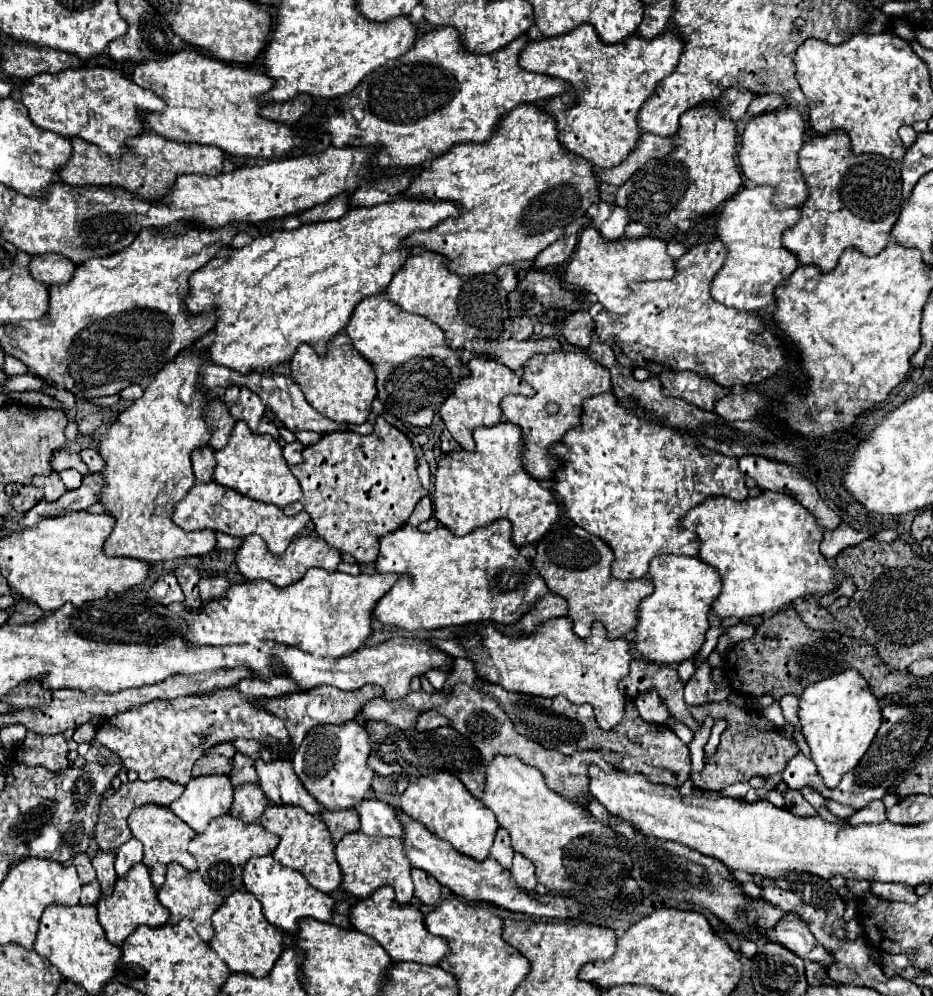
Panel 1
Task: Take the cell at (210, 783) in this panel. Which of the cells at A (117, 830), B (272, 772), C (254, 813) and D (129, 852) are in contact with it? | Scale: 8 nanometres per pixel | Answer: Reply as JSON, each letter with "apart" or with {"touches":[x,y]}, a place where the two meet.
{"A":{"touches":[177,798]},"B":"apart","C":{"touches":[233,799]},"D":"apart"}

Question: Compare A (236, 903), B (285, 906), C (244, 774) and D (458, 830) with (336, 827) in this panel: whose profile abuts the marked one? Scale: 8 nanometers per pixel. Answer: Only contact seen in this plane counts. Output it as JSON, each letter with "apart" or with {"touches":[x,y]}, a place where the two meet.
{"A":"apart","B":"apart","C":"apart","D":"apart"}

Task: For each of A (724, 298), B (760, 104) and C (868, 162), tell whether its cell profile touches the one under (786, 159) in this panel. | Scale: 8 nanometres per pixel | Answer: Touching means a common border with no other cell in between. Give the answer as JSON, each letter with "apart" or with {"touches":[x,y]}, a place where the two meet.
{"A":{"touches":[772,196]},"B":{"touches":[766,112]},"C":{"touches":[801,175]}}

